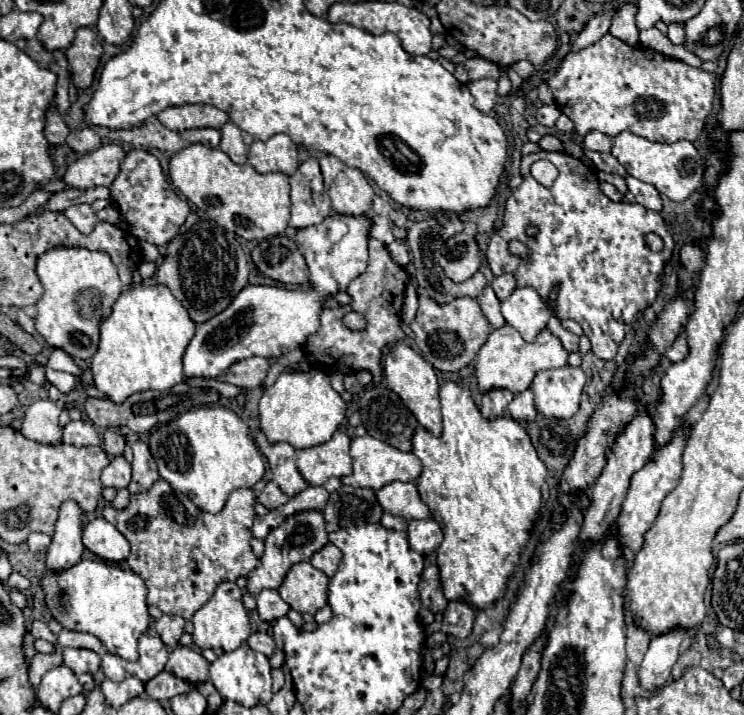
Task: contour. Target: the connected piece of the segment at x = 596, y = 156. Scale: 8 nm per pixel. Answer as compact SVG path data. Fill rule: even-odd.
M584 151L598 169L606 171L606 173L614 173L614 175L620 175L620 177L626 177L626 169L624 165L620 165L620 161L616 161L616 157L612 157L612 153L594 153L594 151Z

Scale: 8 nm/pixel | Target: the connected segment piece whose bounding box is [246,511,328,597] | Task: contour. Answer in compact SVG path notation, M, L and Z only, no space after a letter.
M304 511L304 513L296 513L290 519L284 521L284 525L280 525L278 529L274 529L268 537L266 537L266 549L262 555L262 565L252 569L252 573L248 575L248 591L256 597L262 589L278 589L286 577L286 573L290 571L292 565L300 563L300 561L310 561L310 557L320 551L326 543L328 543L328 533L324 529L324 517L320 511Z

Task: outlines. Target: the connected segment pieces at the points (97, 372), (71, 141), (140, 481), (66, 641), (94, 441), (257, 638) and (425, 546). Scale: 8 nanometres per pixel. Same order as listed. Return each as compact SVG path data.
M134 285L130 291L124 291L118 301L112 305L112 315L100 325L100 345L92 357L90 371L94 377L94 387L102 391L110 401L120 405L132 393L142 393L148 389L164 391L178 385L184 379L182 373L182 355L186 345L194 337L196 323L188 317L188 311L176 301L176 297L162 285Z
M88 127L70 131L70 135L66 137L66 143L74 151L78 151L78 153L90 153L90 151L94 151L94 149L98 149L102 145L100 137L92 129L88 129Z
M136 441L132 445L132 451L134 451L134 461L132 461L132 481L128 485L128 491L142 493L142 491L148 491L160 479L160 473L144 441Z
M62 629L62 633L58 635L58 647L84 647L96 653L102 653L102 643L98 637L90 635L90 633L80 633L80 631L70 631L70 629Z
M70 421L64 427L64 443L74 445L74 447L84 447L84 445L100 445L100 435L96 431L96 427L86 421Z
M252 633L250 635L250 639L248 639L248 645L254 649L254 651L260 651L260 653L264 653L266 657L270 657L272 653L274 653L274 649L276 649L276 643L274 643L274 639L268 635L268 633Z
M434 519L410 521L408 523L408 543L420 555L434 553L442 541L442 529Z

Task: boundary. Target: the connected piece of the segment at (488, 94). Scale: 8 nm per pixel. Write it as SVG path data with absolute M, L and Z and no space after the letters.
M478 79L478 81L470 81L468 83L470 93L476 99L476 109L480 109L482 113L488 113L494 103L496 103L496 81L494 79Z

